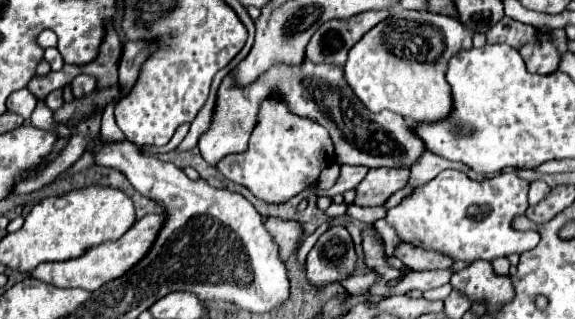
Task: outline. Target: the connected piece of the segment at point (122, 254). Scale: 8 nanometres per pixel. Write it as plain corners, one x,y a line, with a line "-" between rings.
146,215
146,217
138,219
118,241
94,247
76,259
38,265
30,273
30,277
56,285
56,287
78,287
84,291
96,291
100,285
120,277
120,273
126,273
130,269
130,265
134,265
136,261
140,261
140,257
144,257
144,253
148,253
148,245
152,245
152,241
156,239
156,233
160,231
162,221
164,221
164,215

